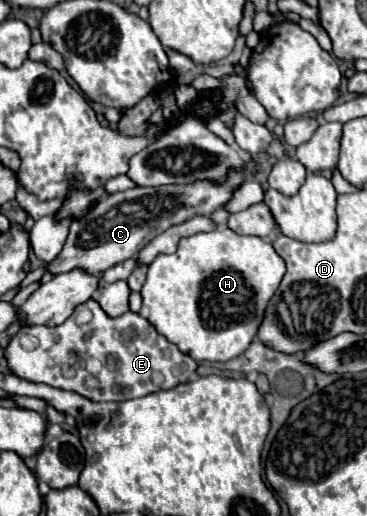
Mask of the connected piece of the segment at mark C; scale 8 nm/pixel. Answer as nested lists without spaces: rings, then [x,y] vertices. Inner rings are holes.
[[[232,172],[228,176],[228,184],[188,184],[188,186],[156,186],[156,188],[132,188],[126,192],[108,194],[88,216],[74,220],[70,224],[70,232],[62,252],[48,264],[44,264],[46,272],[56,276],[70,270],[84,270],[88,274],[100,274],[112,268],[118,262],[134,258],[144,244],[148,244],[154,236],[168,230],[170,226],[182,224],[194,216],[208,216],[216,208],[224,206],[230,198],[232,190],[240,186],[244,180],[244,172]]]

